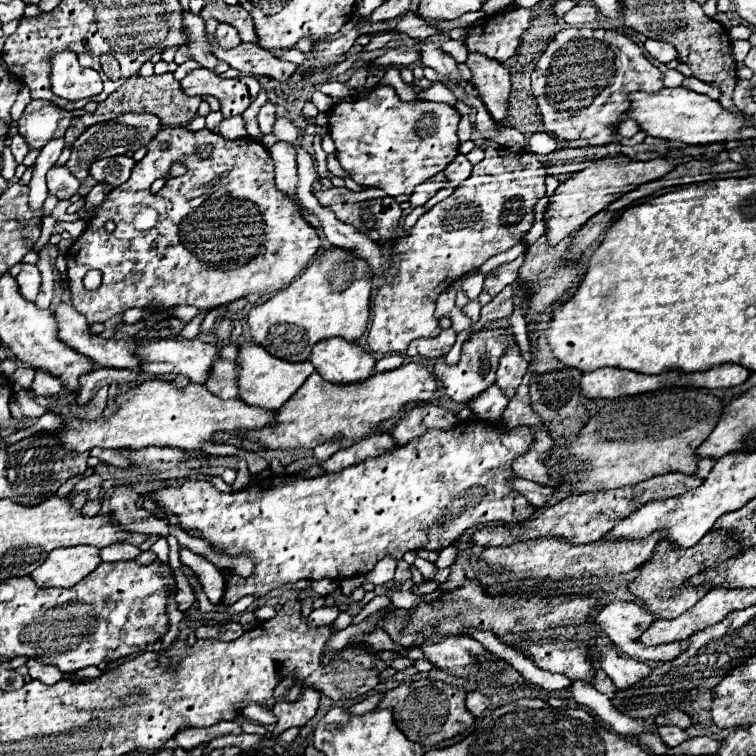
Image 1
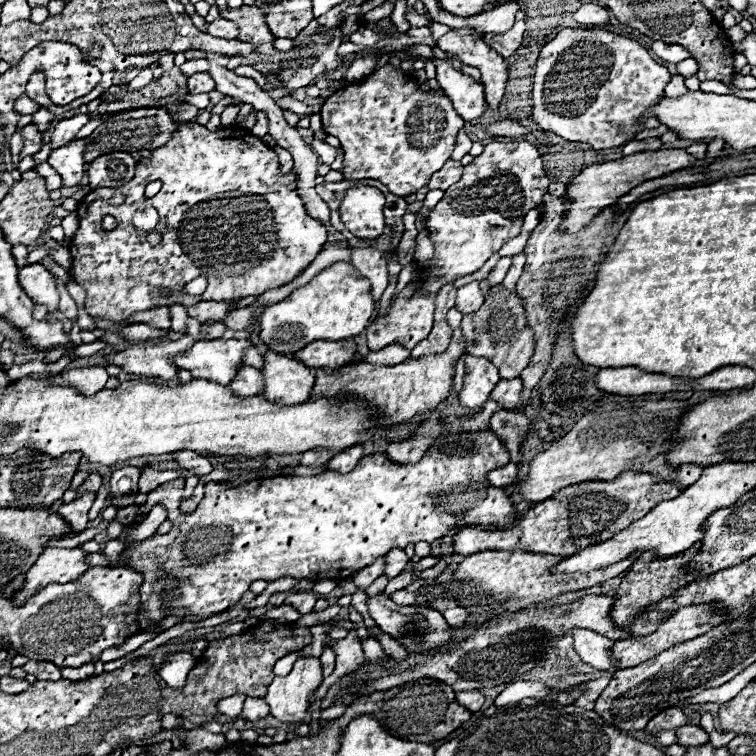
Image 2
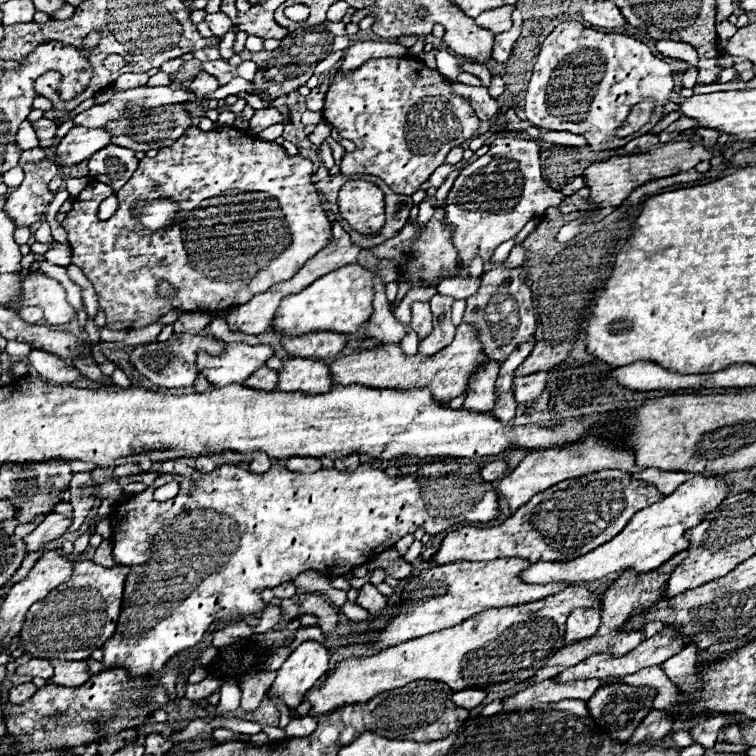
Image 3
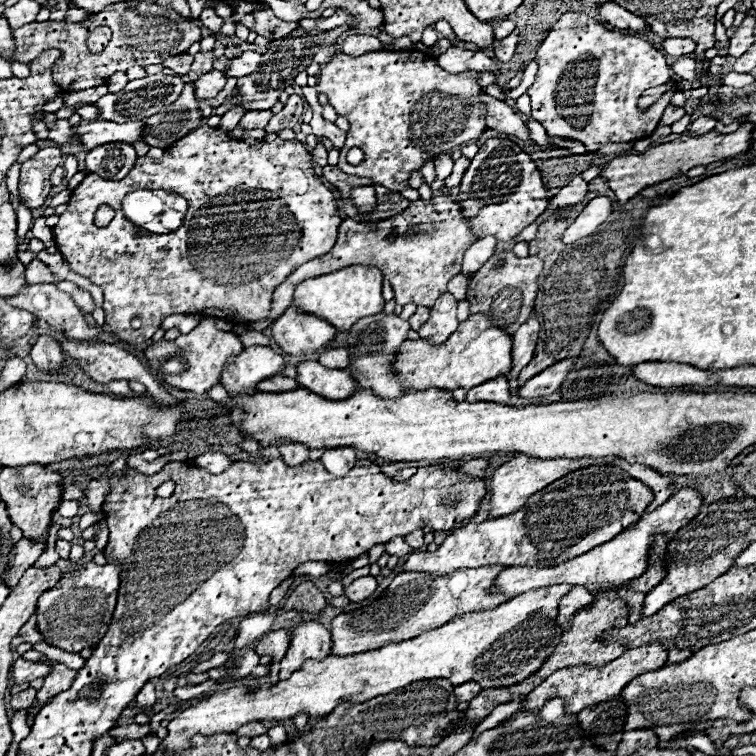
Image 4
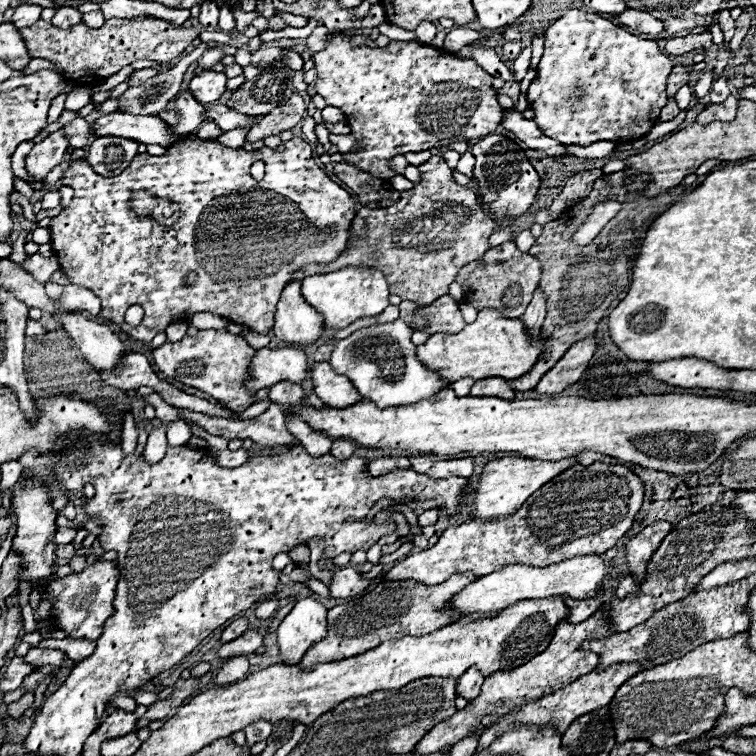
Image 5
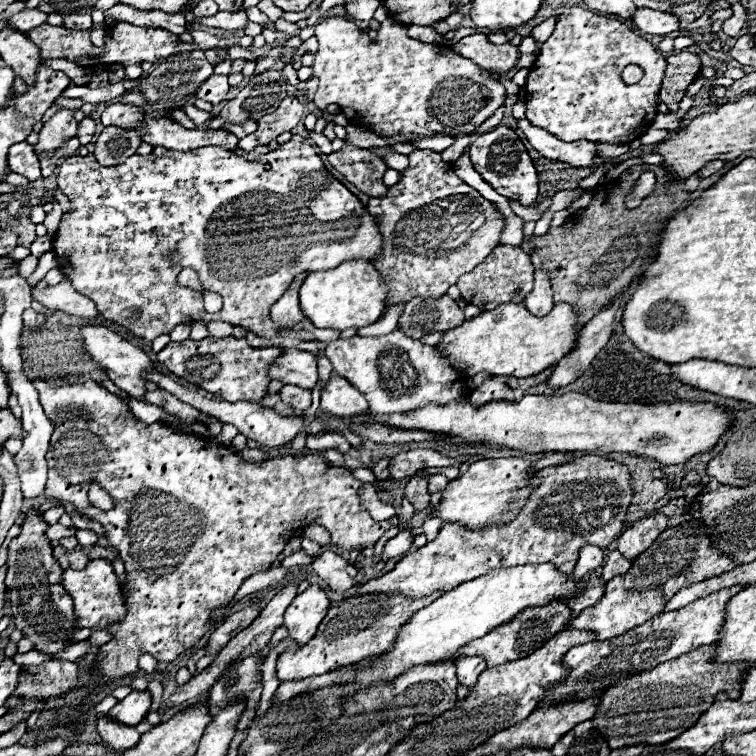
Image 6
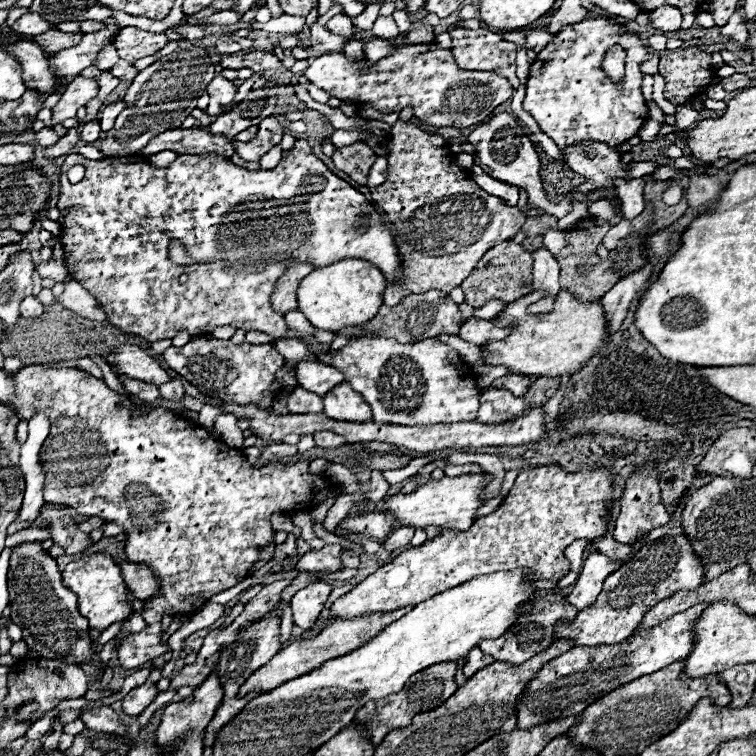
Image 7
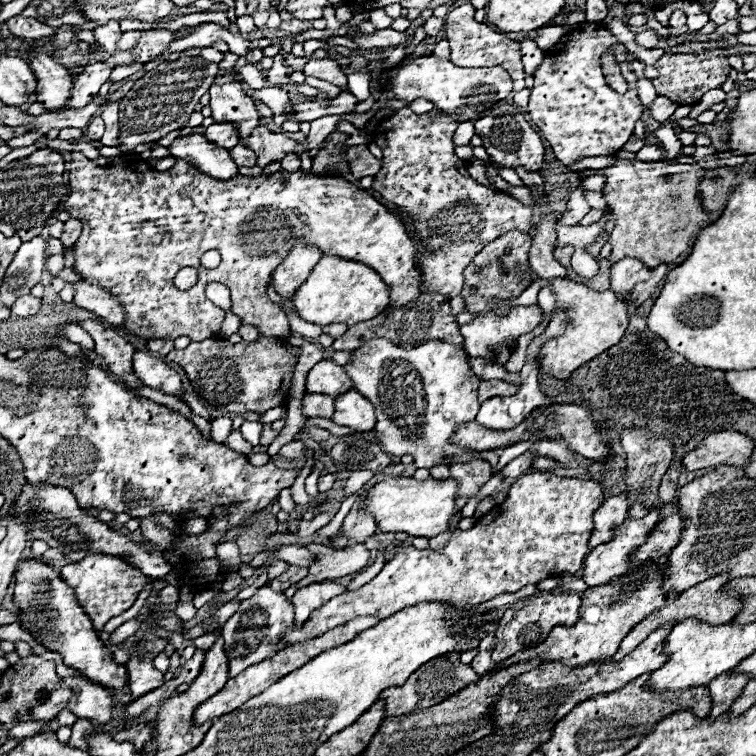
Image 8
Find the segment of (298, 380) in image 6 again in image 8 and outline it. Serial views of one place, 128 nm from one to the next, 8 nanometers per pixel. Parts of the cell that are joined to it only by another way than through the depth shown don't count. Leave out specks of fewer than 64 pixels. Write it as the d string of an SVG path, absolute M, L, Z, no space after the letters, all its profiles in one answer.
M320 360L306 376L306 390L312 394L344 394L352 390L352 380L346 370L332 360Z

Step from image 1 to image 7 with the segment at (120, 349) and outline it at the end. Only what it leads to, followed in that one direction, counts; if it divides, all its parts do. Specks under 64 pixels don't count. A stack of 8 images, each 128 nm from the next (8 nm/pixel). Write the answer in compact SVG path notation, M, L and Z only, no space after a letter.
M196 338L186 346L170 346L162 354L164 362L184 376L190 384L200 390L208 390L208 396L218 398L222 402L236 404L258 404L260 408L272 408L274 396L278 392L276 372L284 366L284 356L272 344L254 346L248 342L232 344L230 340L214 340L214 338Z

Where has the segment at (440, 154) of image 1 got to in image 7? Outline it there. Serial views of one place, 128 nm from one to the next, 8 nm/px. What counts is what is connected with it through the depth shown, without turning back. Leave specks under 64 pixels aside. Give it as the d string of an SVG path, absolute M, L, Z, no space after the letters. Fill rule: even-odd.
M336 14L336 16L332 16L325 27L331 33L341 35L345 38L350 37L355 32L351 17L346 16L346 14ZM380 16L374 22L374 36L384 38L390 46L396 46L396 50L380 62L346 58L344 50L332 50L318 56L308 66L304 76L330 96L350 104L368 104L382 114L400 112L402 108L410 106L416 120L422 120L434 128L466 128L482 124L484 118L490 116L494 108L506 102L514 92L510 82L498 74L458 68L450 50L438 48L436 44L410 44L404 34L398 34L392 16Z

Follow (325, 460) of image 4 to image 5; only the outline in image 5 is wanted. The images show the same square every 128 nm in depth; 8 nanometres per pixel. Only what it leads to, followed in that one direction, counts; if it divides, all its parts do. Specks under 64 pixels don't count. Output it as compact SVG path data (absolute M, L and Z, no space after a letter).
M336 440L336 442L332 442L330 454L332 454L332 456L338 460L338 462L342 462L342 460L348 460L348 458L354 454L354 450L356 450L356 444Z

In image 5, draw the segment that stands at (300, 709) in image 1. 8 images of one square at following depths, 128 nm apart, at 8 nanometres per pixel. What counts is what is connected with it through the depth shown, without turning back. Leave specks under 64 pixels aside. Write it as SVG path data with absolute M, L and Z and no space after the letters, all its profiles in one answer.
M314 598L300 600L278 626L278 646L282 664L298 664L302 654L326 638L328 610Z

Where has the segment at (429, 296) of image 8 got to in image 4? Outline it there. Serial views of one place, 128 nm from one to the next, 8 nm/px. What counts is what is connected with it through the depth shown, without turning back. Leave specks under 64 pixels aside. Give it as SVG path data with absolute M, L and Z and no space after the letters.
M448 292L438 296L436 304L430 310L430 320L418 330L420 338L430 344L446 342L446 338L458 328L456 304L458 304L458 300Z

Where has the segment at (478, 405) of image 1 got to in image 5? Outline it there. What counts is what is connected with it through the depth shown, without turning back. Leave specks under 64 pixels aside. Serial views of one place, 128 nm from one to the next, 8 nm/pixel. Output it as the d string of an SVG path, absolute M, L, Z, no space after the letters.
M594 336L588 340L572 344L570 350L560 358L560 362L540 378L540 382L534 390L538 394L558 394L564 388L572 386L574 382L578 382L578 378L586 370L594 350L596 350Z

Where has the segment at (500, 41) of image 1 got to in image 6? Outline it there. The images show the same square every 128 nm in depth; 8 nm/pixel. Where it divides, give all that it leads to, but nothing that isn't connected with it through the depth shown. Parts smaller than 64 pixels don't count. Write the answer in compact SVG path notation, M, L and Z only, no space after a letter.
M476 33L462 38L454 46L456 54L470 58L480 68L486 68L496 74L506 74L518 62L518 46L506 44L490 44L487 35Z

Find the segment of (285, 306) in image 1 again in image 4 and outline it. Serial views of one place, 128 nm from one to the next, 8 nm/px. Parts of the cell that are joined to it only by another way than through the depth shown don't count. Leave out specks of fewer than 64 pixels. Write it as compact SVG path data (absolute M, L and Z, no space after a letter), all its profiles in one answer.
M356 264L356 266L336 270L332 274L310 278L296 288L294 304L298 306L298 310L302 310L306 314L324 318L328 324L332 324L338 330L348 330L360 318L378 314L384 308L382 272L372 266Z

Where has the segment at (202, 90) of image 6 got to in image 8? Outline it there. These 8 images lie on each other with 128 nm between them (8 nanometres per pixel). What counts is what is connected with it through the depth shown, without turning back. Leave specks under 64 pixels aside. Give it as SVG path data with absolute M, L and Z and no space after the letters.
M222 76L216 78L208 90L212 118L216 122L234 122L240 130L240 144L248 138L248 134L260 124L260 116L252 98L242 90L240 82Z

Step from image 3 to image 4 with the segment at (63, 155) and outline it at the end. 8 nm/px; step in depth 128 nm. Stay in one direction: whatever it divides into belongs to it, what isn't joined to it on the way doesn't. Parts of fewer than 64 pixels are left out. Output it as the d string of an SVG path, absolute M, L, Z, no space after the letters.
M82 120L76 126L76 136L80 140L80 144L84 146L84 150L92 150L94 146L102 146L106 142L138 142L140 134L142 134L144 124L142 122L124 122L124 124L116 124L116 122L108 122L108 120Z

